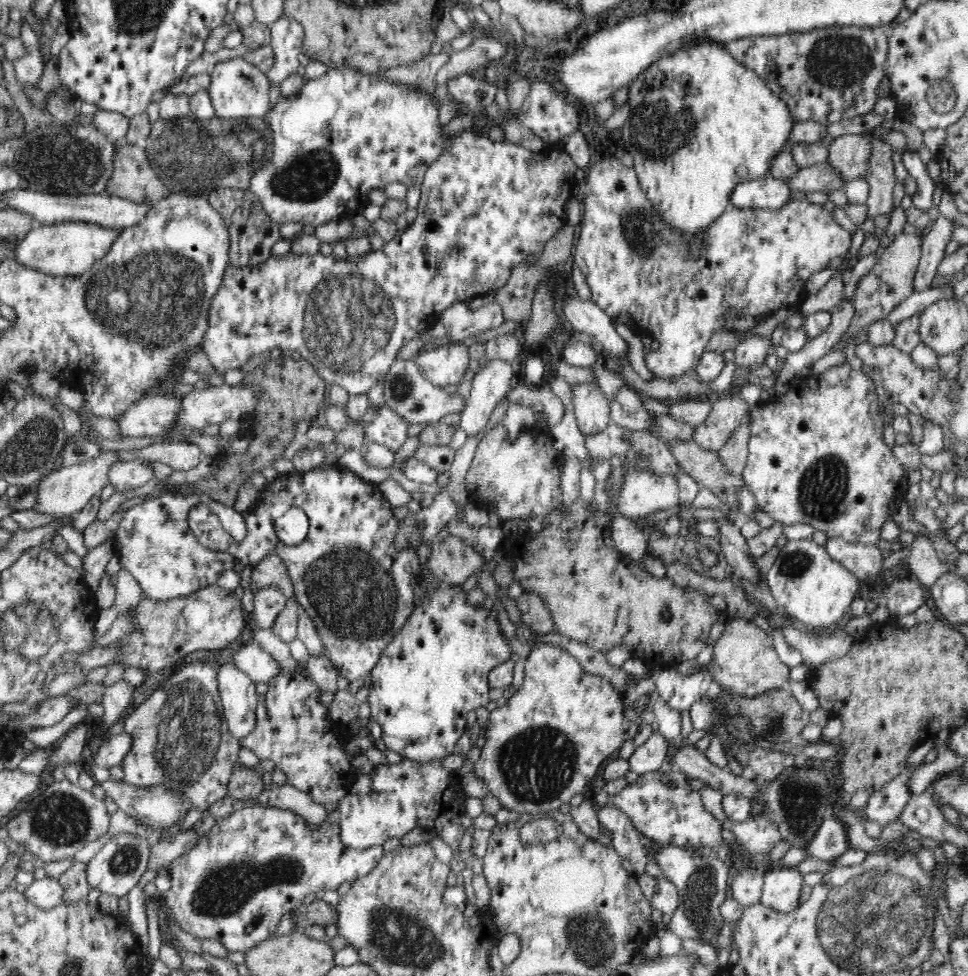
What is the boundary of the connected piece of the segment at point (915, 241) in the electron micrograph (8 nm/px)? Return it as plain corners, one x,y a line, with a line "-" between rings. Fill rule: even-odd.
908,228
896,235
895,239
879,252
878,260
869,273
857,282
853,295
854,318
841,340
832,346
832,350
843,350
849,338
855,336
859,330
865,329
870,323
887,318
888,313
894,310
895,306
911,295
921,257
921,240
922,237
918,237

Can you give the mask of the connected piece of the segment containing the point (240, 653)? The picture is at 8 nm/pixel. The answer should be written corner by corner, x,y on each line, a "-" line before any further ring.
256,641
242,645
233,656
235,665
245,672
252,683
270,683
280,672
280,663
271,652

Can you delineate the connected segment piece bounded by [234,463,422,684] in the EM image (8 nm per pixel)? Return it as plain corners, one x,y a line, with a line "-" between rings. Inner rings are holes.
336,463
330,466
324,464
303,473
294,471
280,475
259,492
253,507
243,515
247,524
246,537
242,543
238,543
234,558
240,560
242,564
254,566
266,556
280,557
289,570
300,611
308,613
314,621
324,645
324,655
334,663
338,672
344,674
349,684
364,677
364,674
370,674
379,661
383,649
409,619
413,613
418,584
422,581
422,568
417,554
410,552
410,560
396,560
398,554
394,554
396,551
394,538
401,520
393,516
392,508
393,506
382,497
377,482
366,481
-
301,474
306,476
306,486
314,484
314,494
306,492
306,504
304,504
306,518
310,521
309,532
304,542
298,542
297,546
286,546
276,536
266,502
272,504
280,494
276,492
278,482
282,482
280,484
282,490
288,490
290,488
288,478
292,478
294,486
296,478
300,478

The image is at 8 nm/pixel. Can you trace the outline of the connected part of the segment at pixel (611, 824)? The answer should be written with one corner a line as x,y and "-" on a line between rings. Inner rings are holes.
610,802
604,807
596,806
596,816
600,824
612,832
611,845
620,855
622,866
631,874
639,877
650,860
646,856
644,844
648,839
638,832
630,818

